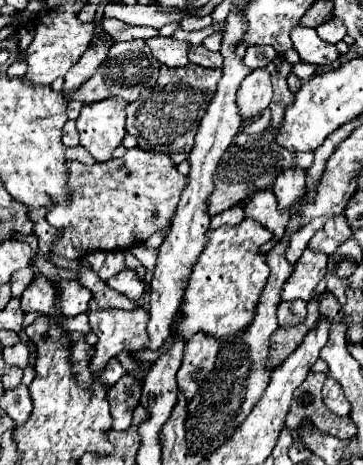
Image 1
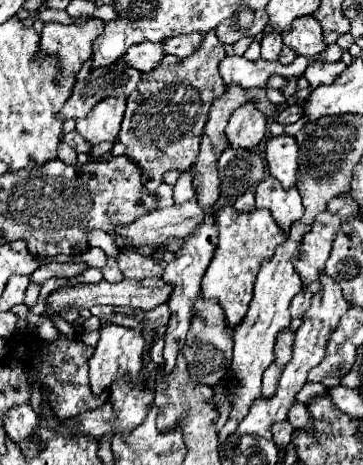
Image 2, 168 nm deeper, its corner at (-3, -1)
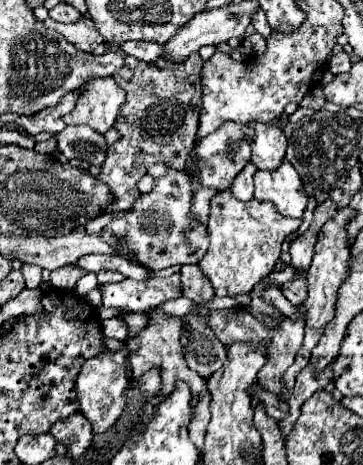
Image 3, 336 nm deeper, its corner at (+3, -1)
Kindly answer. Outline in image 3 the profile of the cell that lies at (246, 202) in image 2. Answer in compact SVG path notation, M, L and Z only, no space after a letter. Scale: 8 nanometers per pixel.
M248 163L248 165L236 175L236 179L234 179L232 187L230 187L232 193L236 195L236 199L240 199L240 201L250 201L250 199L252 199L252 195L254 195L252 177L254 177L256 171L258 171L256 165L254 165L254 163Z

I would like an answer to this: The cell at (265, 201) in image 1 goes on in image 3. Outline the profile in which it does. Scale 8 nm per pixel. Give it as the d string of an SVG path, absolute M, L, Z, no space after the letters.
M284 159L282 167L276 171L258 171L254 175L254 185L256 199L272 201L286 217L302 217L306 209L306 195L302 193L304 183L288 159Z

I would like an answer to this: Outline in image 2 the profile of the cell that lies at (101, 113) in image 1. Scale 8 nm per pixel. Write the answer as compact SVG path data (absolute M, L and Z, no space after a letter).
M124 95L106 97L84 119L78 119L76 131L82 133L84 139L92 145L98 145L102 141L116 143L124 109L126 109Z

